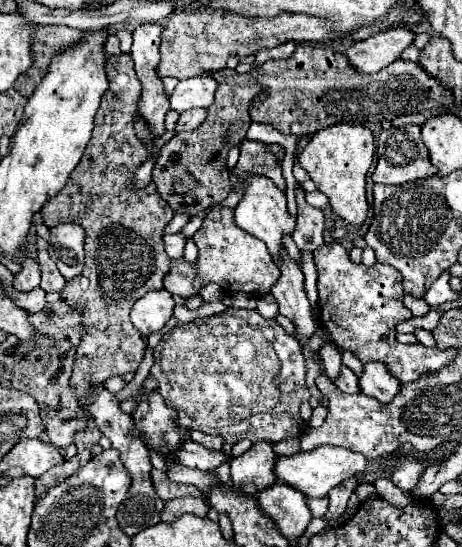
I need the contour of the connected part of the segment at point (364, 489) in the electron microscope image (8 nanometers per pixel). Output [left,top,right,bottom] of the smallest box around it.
[356,483,378,503]

